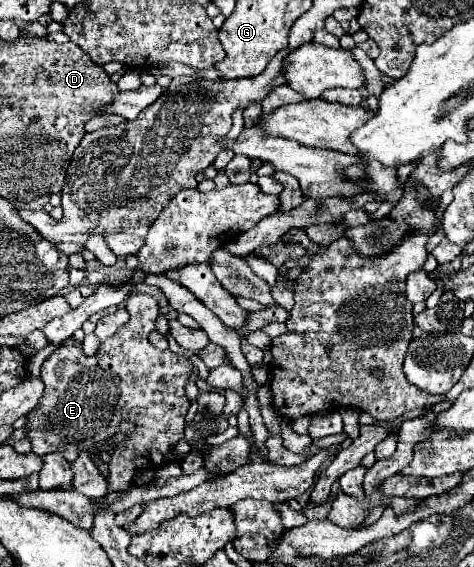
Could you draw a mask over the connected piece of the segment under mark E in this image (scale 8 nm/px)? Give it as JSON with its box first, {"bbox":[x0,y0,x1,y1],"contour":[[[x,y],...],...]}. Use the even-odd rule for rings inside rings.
{"bbox":[27,294,193,492],"contour":[[[133,294],[125,302],[125,308],[131,316],[129,322],[93,356],[85,356],[82,346],[71,337],[43,362],[43,400],[27,420],[27,438],[33,444],[31,450],[39,456],[61,452],[69,462],[75,460],[81,450],[89,454],[97,450],[99,442],[109,440],[111,434],[119,430],[121,420],[135,422],[137,428],[111,456],[107,478],[111,492],[127,490],[133,474],[141,468],[157,468],[183,458],[173,452],[173,446],[183,438],[185,414],[189,410],[185,384],[193,372],[193,364],[185,356],[177,356],[169,348],[159,350],[147,340],[161,316],[151,294]],[[107,376],[111,376],[111,380],[147,380],[147,384],[107,384]]]}

